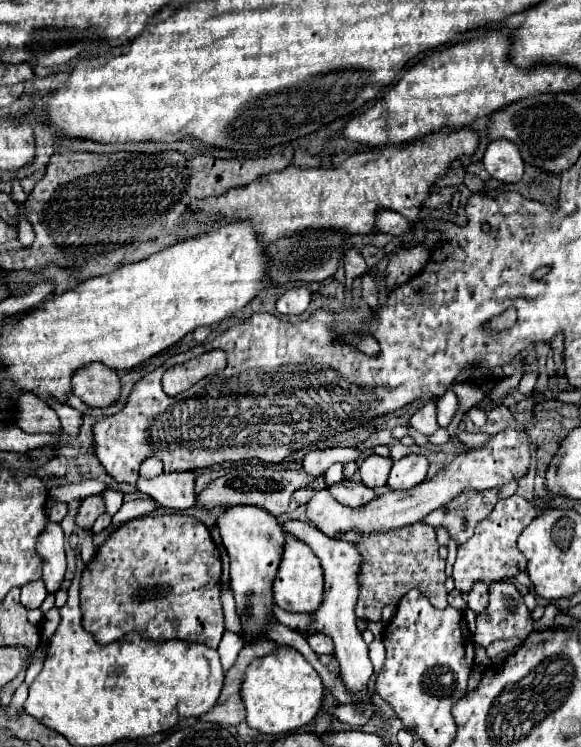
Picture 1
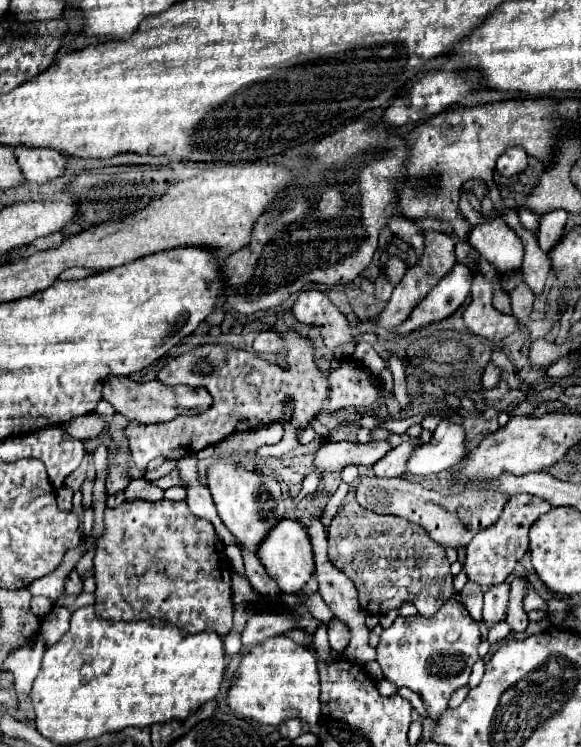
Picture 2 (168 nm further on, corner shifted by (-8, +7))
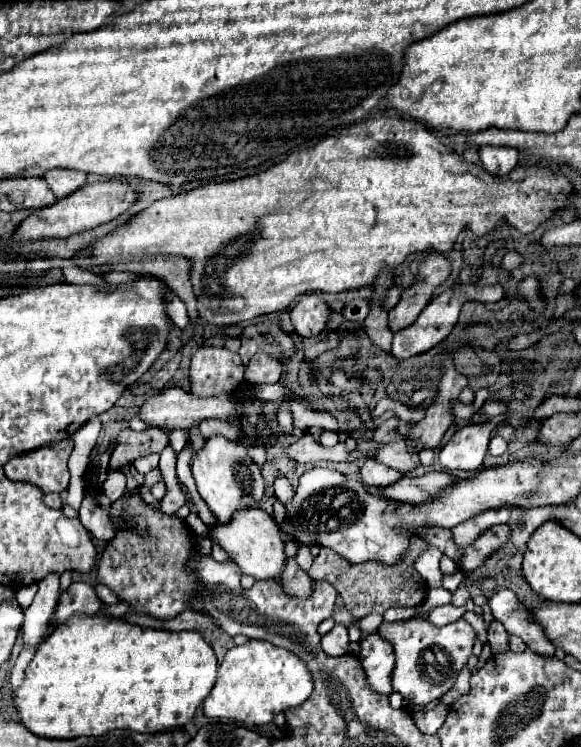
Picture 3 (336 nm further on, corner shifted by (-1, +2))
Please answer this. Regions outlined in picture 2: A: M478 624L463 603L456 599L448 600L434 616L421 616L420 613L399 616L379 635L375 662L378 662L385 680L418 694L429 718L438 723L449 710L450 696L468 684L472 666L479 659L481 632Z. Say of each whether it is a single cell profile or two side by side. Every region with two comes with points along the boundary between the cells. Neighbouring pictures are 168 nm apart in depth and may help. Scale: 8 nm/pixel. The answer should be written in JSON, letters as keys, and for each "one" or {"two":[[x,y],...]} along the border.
{"A":"one"}

